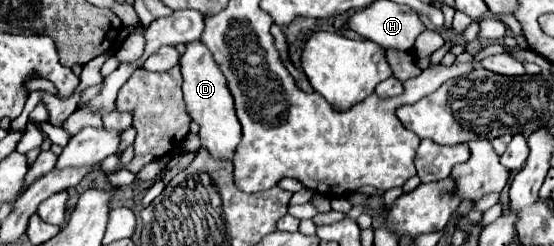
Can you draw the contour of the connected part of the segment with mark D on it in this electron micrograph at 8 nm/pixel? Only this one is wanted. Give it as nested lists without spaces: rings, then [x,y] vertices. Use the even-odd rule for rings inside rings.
[[[193,41],[185,45],[185,53],[181,57],[181,73],[183,73],[183,95],[187,103],[187,111],[191,113],[191,119],[199,123],[199,135],[201,135],[201,145],[217,159],[217,157],[227,157],[233,159],[233,151],[241,141],[241,125],[235,115],[235,103],[233,95],[227,87],[227,79],[217,67],[211,51],[201,43]]]

